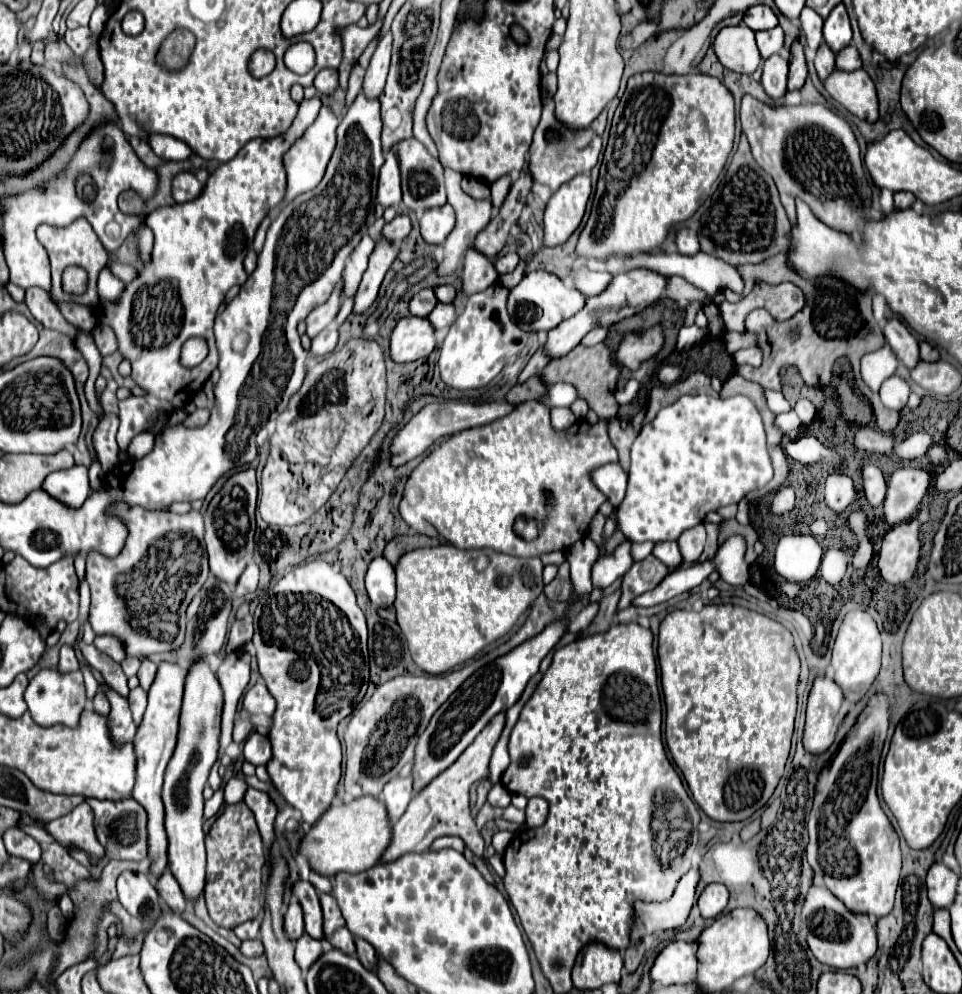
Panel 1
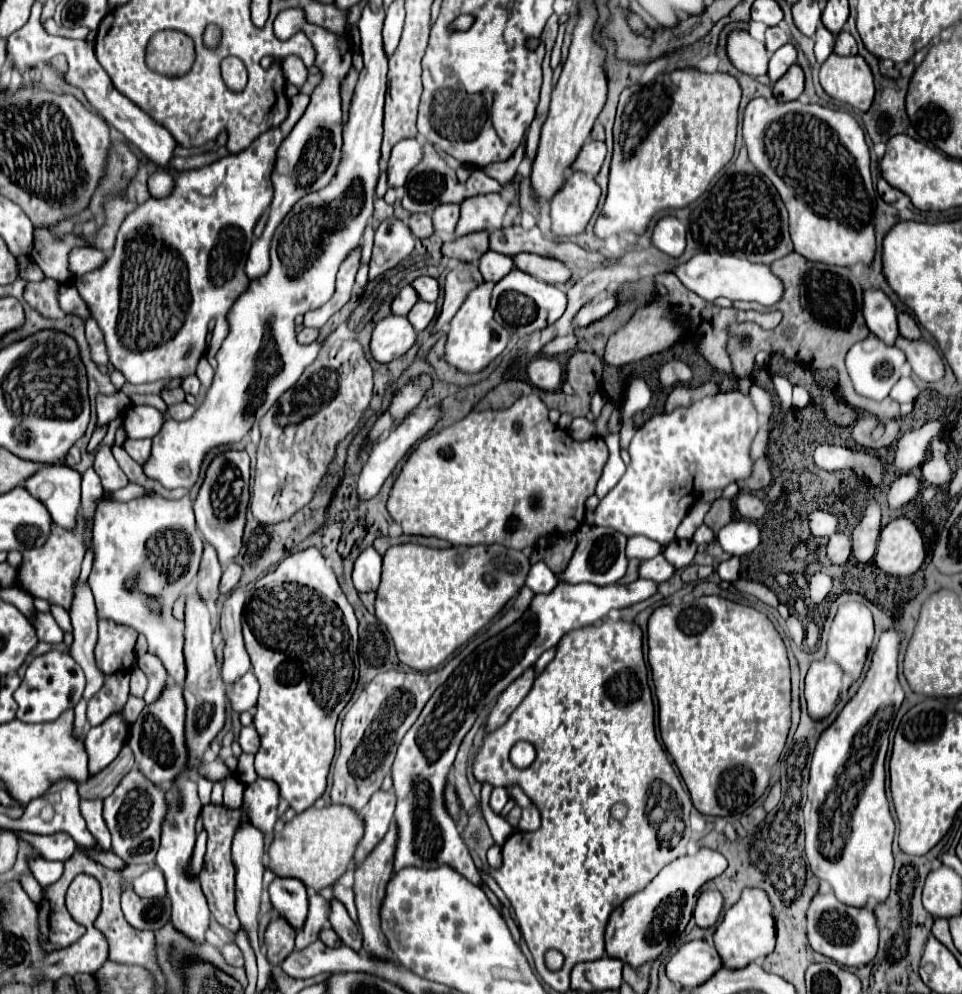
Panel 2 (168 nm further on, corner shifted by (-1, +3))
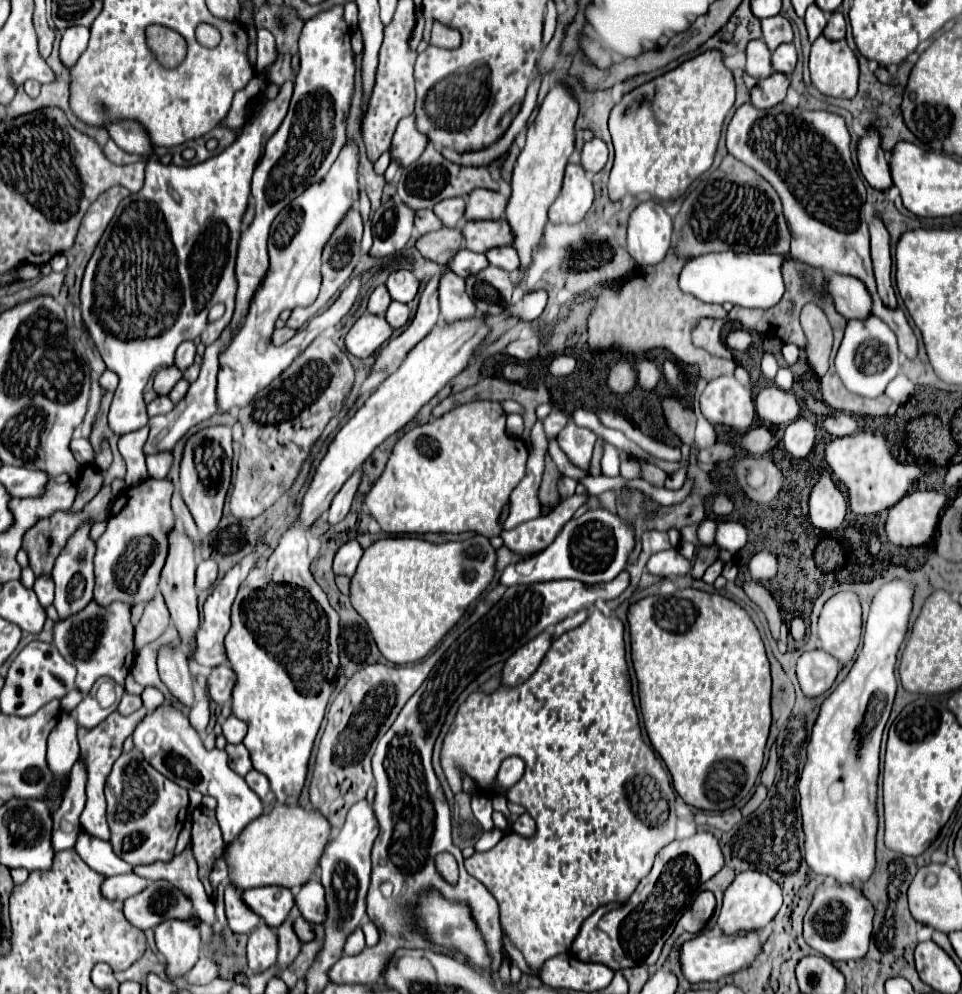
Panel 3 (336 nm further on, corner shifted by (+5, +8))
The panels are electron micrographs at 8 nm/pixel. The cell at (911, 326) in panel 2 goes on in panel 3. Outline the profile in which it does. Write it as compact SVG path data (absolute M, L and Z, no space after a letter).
M874 216L870 222L870 252L872 252L878 294L886 306L896 308L896 296L894 296L894 288L890 282L890 266L892 266L890 236L880 216Z

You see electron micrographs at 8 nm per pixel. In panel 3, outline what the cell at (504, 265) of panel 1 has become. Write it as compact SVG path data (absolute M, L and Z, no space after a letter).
M460 248L460 252L456 252L456 256L448 262L448 268L462 278L466 278L468 274L478 274L486 266L488 266L488 260L484 258L484 254L476 254L464 248Z

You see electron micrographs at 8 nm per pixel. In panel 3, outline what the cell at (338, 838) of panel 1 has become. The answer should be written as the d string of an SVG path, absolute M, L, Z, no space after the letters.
M276 804L268 814L254 818L226 848L226 864L232 886L238 890L284 886L292 893L298 893L302 884L308 882L308 874L312 874L318 864L320 854L326 848L328 834L328 820L314 810L306 812L300 806L290 808Z

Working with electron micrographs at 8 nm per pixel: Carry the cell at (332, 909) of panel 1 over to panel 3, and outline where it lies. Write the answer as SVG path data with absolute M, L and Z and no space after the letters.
M286 920L284 924L280 924L276 928L276 934L278 934L278 960L276 960L276 966L278 966L278 974L276 978L282 976L282 972L286 970L286 966L298 956L300 952L300 940L296 938L294 930L292 930L292 920Z

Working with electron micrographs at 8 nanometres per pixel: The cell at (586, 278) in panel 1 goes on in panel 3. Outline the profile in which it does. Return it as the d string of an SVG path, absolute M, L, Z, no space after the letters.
M500 246L500 248L492 248L486 252L486 258L490 262L490 266L498 266L506 272L516 272L518 266L518 258L516 258L516 250L512 250L512 246Z

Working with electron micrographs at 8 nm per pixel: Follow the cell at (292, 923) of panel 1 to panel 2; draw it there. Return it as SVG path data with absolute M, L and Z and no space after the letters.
M284 917L272 919L266 929L266 937L264 937L264 941L268 943L268 949L266 949L268 961L272 965L282 963L286 955L292 953L294 939L296 939L296 929Z

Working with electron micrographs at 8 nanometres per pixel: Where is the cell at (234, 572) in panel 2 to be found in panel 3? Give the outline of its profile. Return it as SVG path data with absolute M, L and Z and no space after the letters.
M204 560L198 564L196 570L196 590L206 590L216 582L218 576L218 566L212 560Z

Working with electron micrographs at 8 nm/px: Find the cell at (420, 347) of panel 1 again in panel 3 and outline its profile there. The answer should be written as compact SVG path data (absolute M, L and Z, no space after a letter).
M366 312L354 322L344 338L344 344L356 358L368 358L390 338L390 334L392 328L384 322L384 316L372 316Z

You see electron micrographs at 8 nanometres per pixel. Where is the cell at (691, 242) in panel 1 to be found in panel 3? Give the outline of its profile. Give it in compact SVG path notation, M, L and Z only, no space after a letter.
M654 200L640 202L628 218L628 254L636 258L636 266L658 264L672 240L672 218Z

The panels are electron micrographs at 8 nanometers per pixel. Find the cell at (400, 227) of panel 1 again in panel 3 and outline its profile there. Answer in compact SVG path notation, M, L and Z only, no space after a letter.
M418 210L414 224L420 234L428 234L428 232L442 228L442 222L436 218L436 214L432 210Z

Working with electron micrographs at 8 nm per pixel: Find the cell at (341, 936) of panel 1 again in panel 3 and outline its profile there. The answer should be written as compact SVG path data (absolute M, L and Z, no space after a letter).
M296 916L296 918L294 918L294 922L292 922L292 928L294 928L296 936L300 938L300 942L308 942L308 940L312 940L312 938L314 938L310 924L308 924L304 918L300 918L300 916Z

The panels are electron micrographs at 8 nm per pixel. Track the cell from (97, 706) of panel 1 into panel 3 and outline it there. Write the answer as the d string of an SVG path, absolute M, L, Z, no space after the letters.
M100 678L100 682L96 682L96 686L90 690L90 694L86 694L86 696L82 698L82 702L78 704L78 708L76 708L76 722L78 722L78 726L82 726L82 728L86 728L86 730L98 726L110 712L114 712L114 710L116 710L116 704L120 702L124 694L124 687L115 683L116 702L114 702L110 708L102 708L102 706L98 704L98 700L96 700L96 690L98 690L98 686L100 686L102 682L108 682L108 678Z

